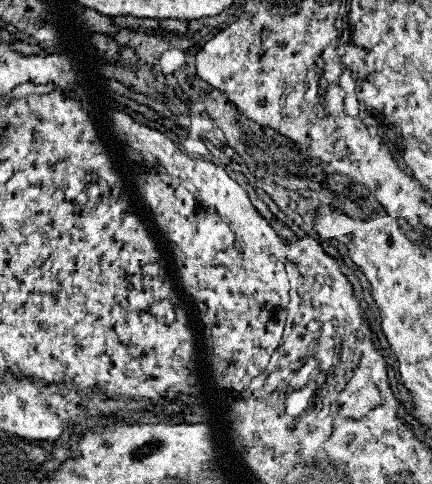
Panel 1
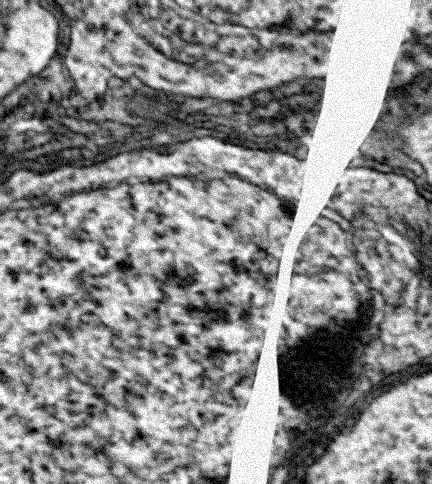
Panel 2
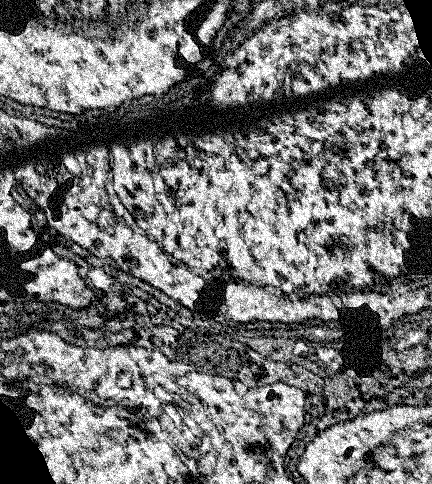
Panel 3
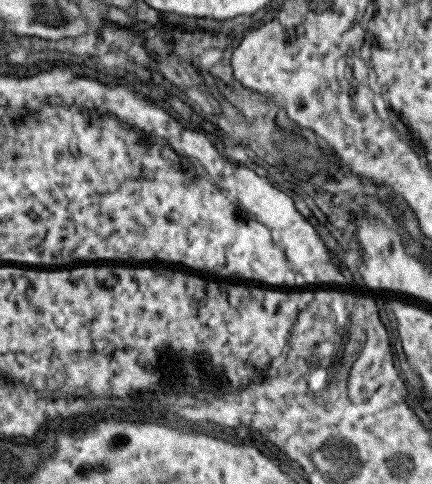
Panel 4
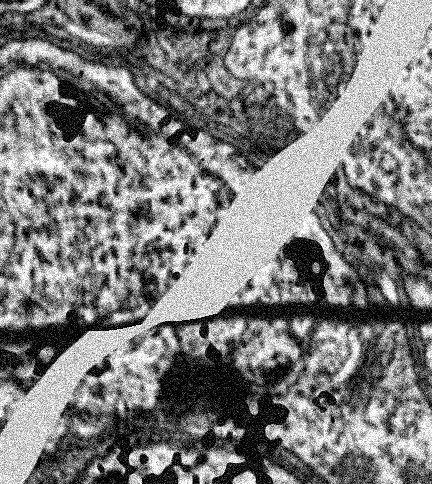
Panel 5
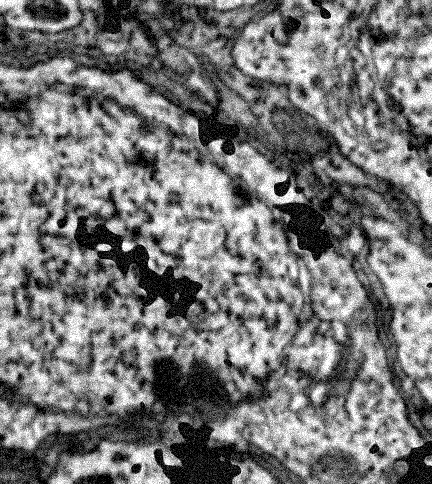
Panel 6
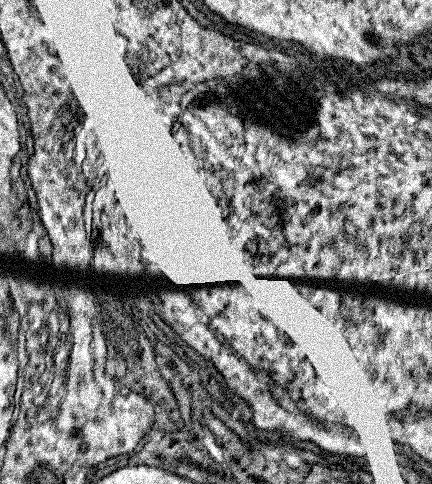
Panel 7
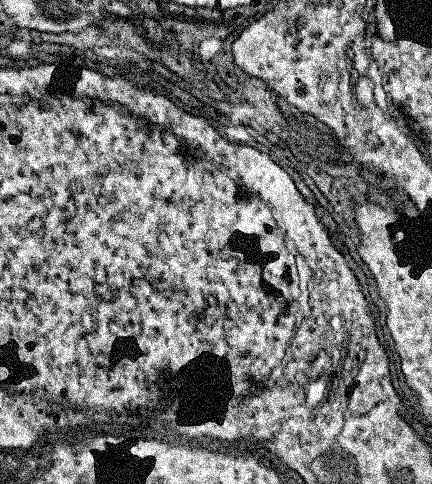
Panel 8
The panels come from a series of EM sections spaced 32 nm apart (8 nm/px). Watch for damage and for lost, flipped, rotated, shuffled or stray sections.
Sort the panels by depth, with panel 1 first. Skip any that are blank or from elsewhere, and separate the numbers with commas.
1, 8, 4, 6, 3, 5, 7, 2

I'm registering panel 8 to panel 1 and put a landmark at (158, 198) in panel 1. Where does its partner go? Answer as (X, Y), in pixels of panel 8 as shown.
(198, 185)

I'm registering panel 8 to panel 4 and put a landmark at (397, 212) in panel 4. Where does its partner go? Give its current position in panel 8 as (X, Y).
(398, 203)

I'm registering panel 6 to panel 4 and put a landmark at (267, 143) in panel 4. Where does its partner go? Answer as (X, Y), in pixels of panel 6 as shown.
(268, 123)

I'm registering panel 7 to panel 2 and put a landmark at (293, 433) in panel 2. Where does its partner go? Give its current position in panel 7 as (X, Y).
(343, 94)

